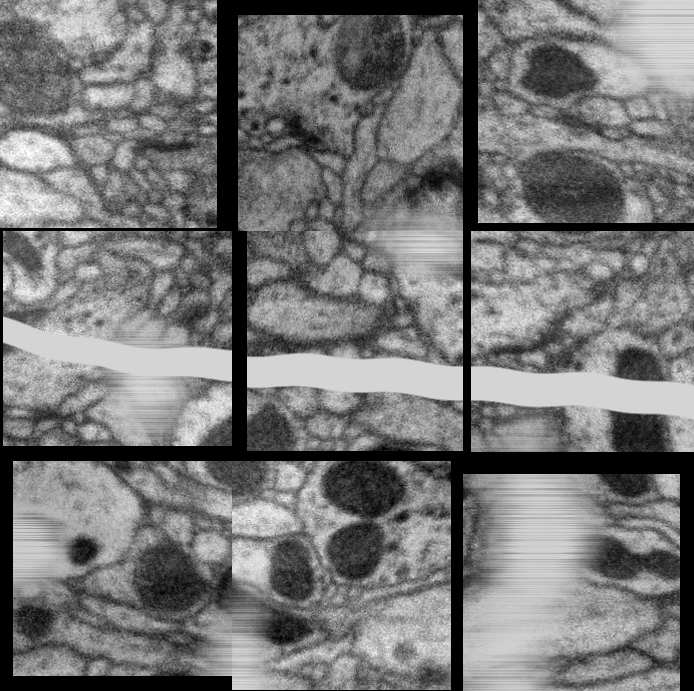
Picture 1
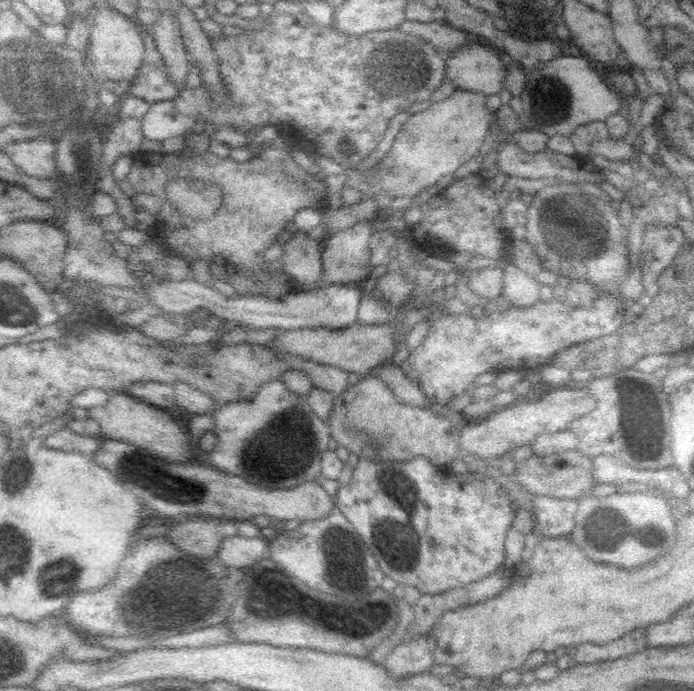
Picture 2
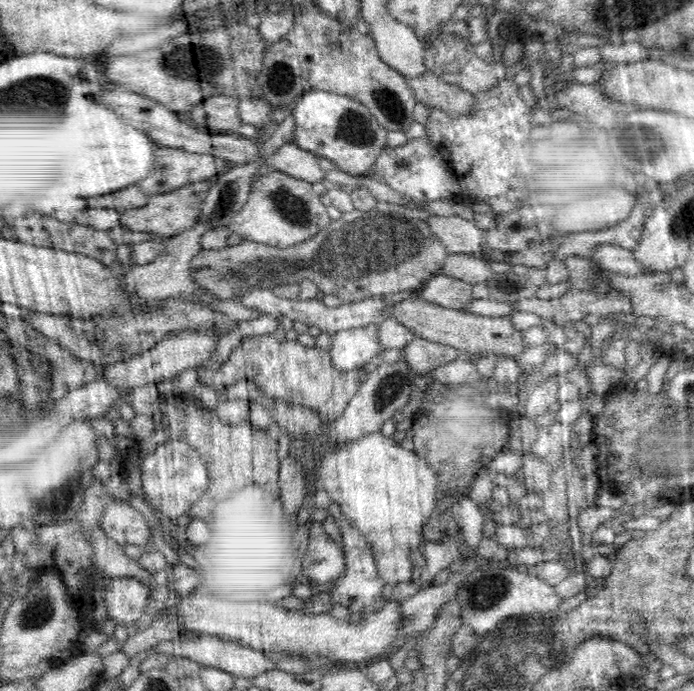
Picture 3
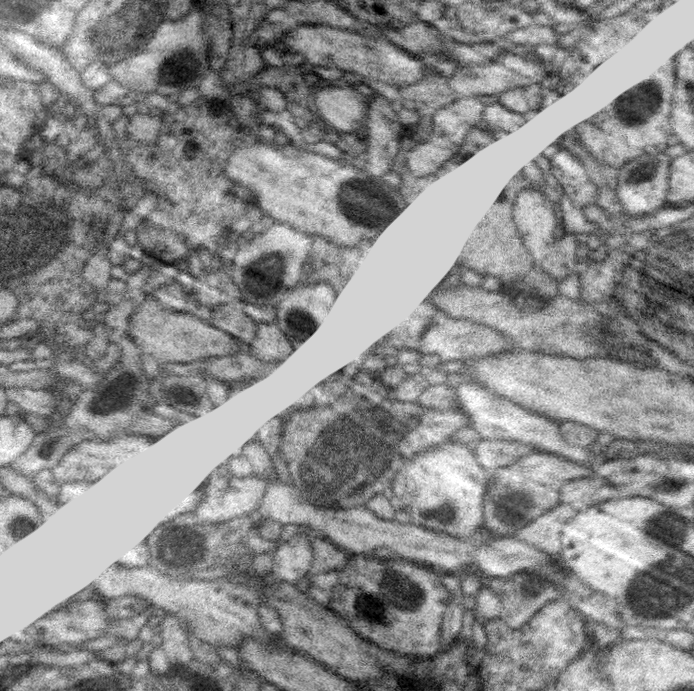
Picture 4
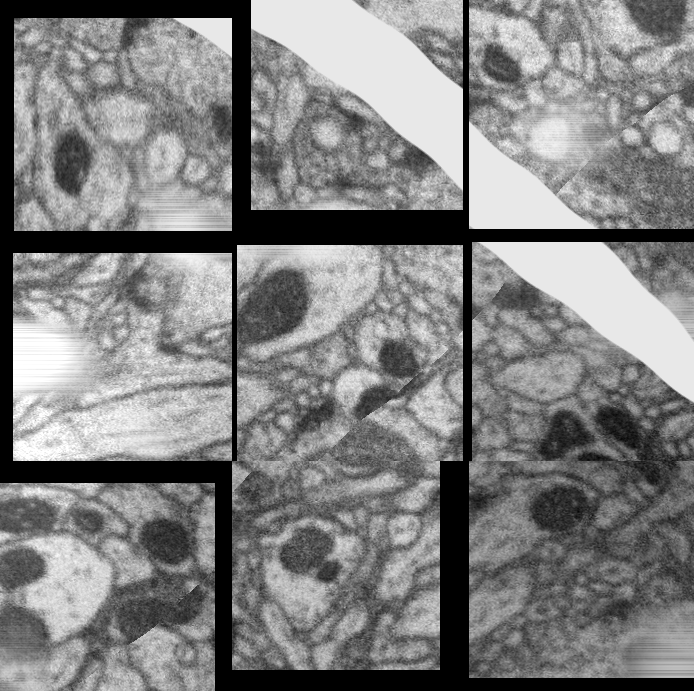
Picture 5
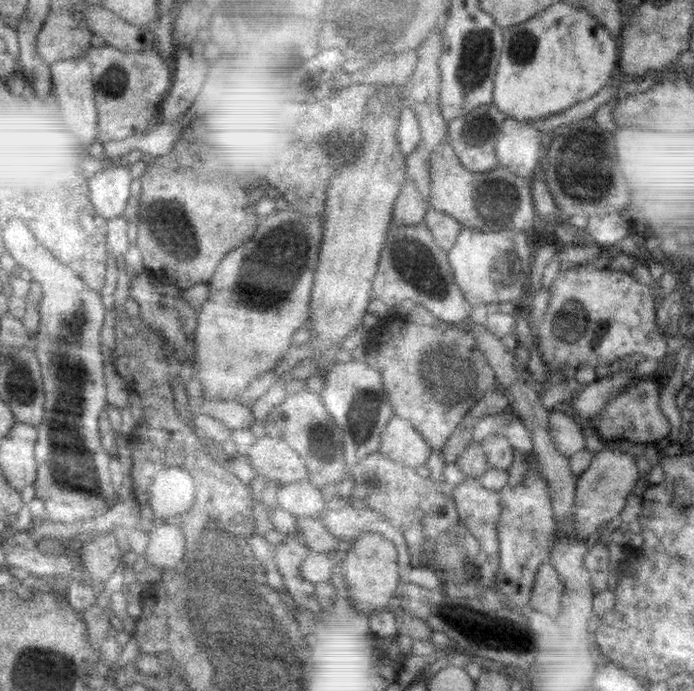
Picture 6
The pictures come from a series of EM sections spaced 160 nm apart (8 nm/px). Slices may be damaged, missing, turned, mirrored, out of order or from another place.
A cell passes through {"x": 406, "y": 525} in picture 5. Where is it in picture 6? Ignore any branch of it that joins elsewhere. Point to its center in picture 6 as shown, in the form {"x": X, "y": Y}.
{"x": 568, "y": 438}

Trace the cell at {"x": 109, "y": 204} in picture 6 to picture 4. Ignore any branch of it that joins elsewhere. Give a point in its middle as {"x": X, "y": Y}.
{"x": 520, "y": 100}

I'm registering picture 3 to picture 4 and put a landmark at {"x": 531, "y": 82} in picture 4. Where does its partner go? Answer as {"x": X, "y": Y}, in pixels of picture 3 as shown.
{"x": 135, "y": 594}

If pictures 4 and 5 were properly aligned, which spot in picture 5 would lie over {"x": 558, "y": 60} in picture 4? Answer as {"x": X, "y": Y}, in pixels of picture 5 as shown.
{"x": 113, "y": 91}

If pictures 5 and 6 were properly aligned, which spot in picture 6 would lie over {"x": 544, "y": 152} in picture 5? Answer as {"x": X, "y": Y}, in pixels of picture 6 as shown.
{"x": 173, "y": 536}

